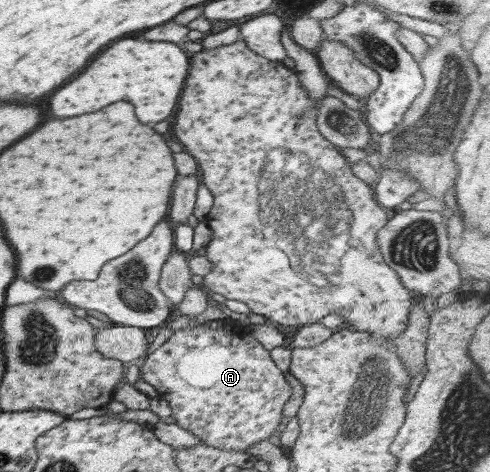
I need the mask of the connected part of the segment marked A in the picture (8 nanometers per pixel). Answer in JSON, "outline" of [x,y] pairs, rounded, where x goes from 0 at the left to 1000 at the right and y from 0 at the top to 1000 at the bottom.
{"outline":[[[457,678],[408,680],[394,693],[357,699],[355,708],[314,746],[288,765],[294,807],[308,814],[351,867],[349,892],[412,930],[416,941],[459,956],[496,956],[563,913],[578,890],[576,867],[596,837],[580,790],[555,763],[522,714],[498,695],[473,695]]]}

